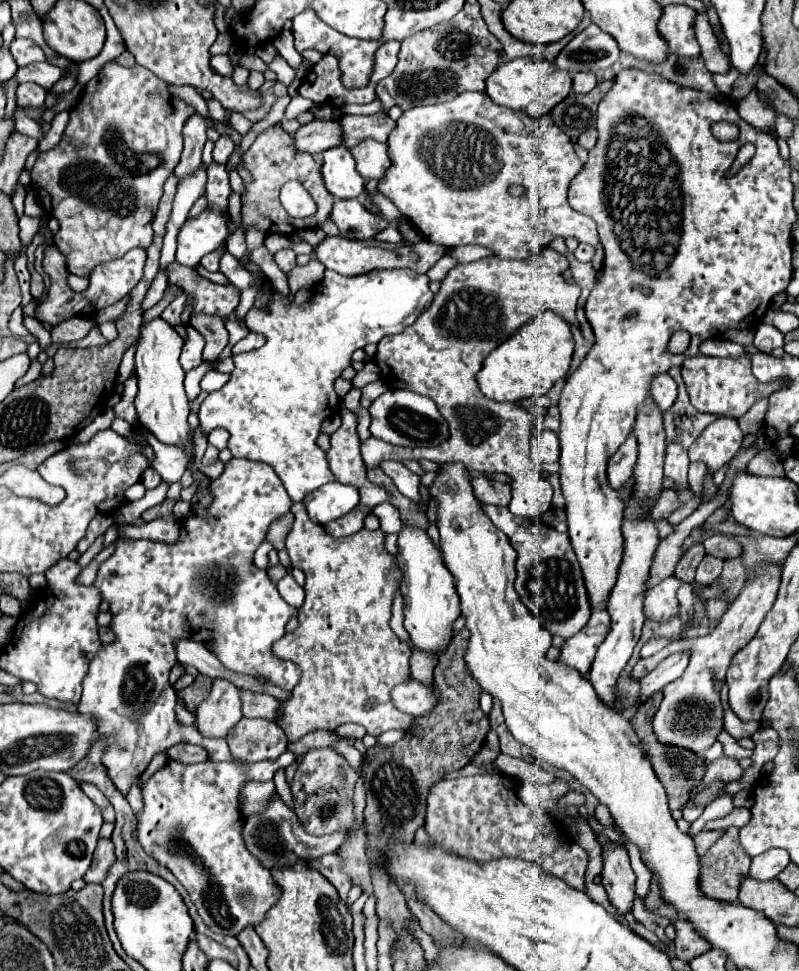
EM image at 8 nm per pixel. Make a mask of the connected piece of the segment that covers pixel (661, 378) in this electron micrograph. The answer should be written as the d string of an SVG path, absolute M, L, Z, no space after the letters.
M668 374L654 376L650 384L650 396L660 406L660 410L668 410L676 402L676 394L678 394L678 386Z

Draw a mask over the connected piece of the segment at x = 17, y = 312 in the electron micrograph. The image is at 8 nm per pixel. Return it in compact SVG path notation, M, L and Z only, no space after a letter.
M17 308L12 313L10 320L9 320L9 328L10 330L18 335L19 337L25 337L31 335L23 325L23 311L21 308Z

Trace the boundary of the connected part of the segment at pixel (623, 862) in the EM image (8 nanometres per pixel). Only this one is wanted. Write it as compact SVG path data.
M610 844L602 846L602 850L604 850L602 886L608 894L610 904L618 910L618 914L626 914L632 908L634 882L636 882L628 854L622 846L610 846Z

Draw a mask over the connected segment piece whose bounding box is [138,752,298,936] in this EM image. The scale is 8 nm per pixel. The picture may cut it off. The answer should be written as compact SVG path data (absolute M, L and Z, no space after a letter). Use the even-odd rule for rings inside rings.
M284 752L274 762L256 764L180 764L168 760L142 790L144 810L138 814L138 842L176 876L204 924L216 934L238 936L246 926L256 928L282 896L272 874L244 846L238 794L250 780L272 780L278 768L290 766L296 758L294 752Z

